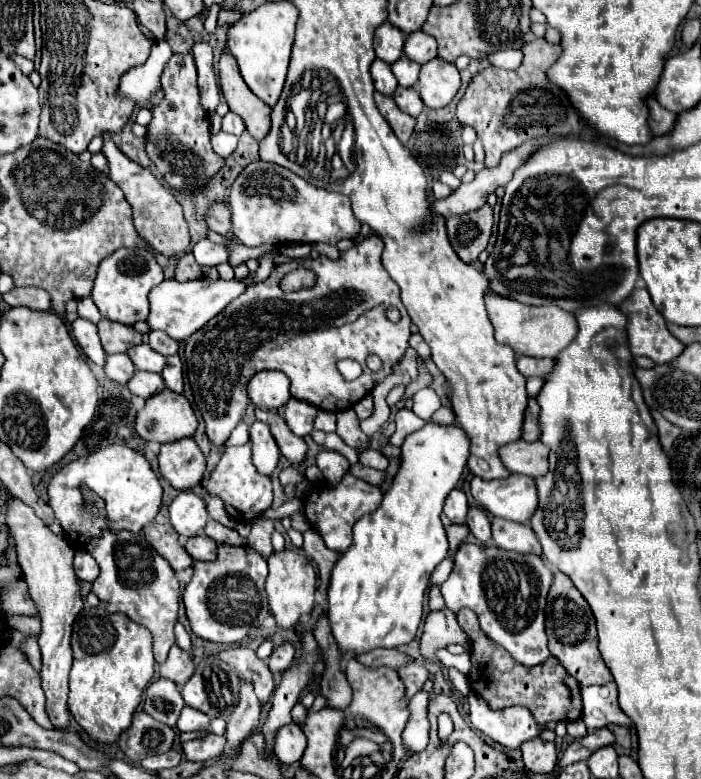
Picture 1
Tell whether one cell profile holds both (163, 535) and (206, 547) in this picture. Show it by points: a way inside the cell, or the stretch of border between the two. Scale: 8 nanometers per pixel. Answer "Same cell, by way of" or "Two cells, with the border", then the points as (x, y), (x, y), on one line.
Two cells, with the border (182, 540), (184, 548), (186, 549), (186, 552), (189, 554), (189, 557), (192, 557), (195, 561)

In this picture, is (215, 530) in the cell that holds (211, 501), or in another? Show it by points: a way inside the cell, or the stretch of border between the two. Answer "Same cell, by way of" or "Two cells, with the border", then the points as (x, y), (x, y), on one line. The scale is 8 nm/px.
Two cells, with the border (210, 518), (217, 520), (218, 522), (220, 522), (220, 524), (223, 524), (224, 526), (228, 526), (228, 528), (235, 529)

